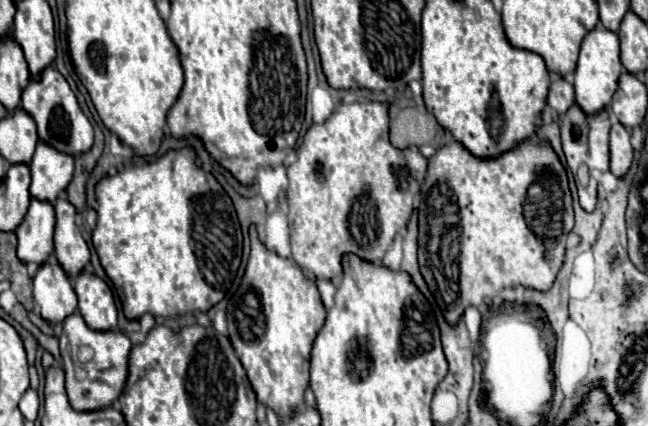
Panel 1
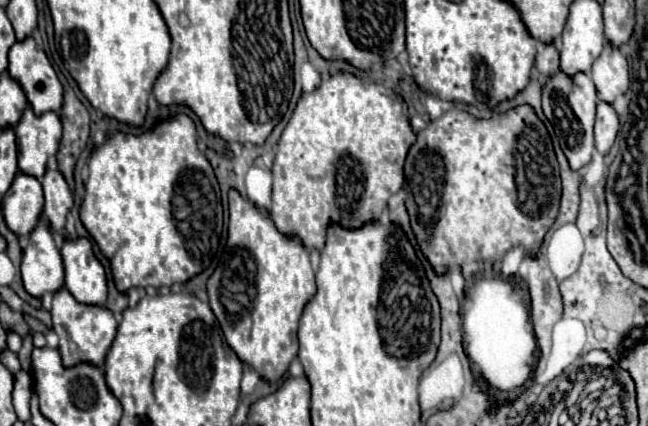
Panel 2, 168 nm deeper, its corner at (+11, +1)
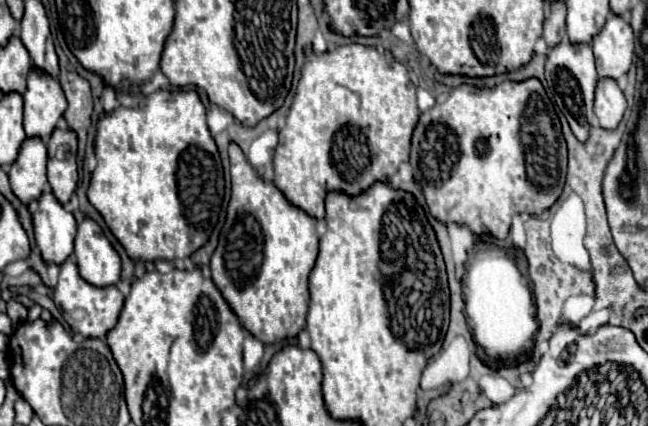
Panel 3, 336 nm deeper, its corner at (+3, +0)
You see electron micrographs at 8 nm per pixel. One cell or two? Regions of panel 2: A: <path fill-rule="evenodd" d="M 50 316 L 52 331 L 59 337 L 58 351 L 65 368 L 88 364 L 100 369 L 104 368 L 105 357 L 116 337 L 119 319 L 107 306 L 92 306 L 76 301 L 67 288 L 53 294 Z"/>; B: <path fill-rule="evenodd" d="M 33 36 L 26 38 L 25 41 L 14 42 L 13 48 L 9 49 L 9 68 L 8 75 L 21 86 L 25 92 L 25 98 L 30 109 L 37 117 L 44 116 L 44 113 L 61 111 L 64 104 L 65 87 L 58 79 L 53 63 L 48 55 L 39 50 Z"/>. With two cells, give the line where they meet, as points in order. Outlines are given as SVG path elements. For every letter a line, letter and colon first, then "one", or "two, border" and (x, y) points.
A: one
B: one

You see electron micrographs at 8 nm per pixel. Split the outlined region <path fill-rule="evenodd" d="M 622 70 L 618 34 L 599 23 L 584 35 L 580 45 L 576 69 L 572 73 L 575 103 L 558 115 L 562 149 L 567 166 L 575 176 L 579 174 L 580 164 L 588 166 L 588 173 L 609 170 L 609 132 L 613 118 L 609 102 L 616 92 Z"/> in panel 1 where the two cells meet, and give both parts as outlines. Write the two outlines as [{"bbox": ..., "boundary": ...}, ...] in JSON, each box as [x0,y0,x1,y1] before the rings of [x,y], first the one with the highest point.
[{"bbox":[572,23,622,113],"boundary":[[[599,23],[588,31],[588,34],[584,35],[580,45],[576,69],[572,73],[575,103],[587,113],[595,113],[604,107],[609,107],[612,95],[618,87],[622,70],[618,34]]]},{"bbox":[558,103,613,176],"boundary":[[[577,103],[572,104],[566,112],[558,115],[560,136],[562,136],[562,149],[566,155],[569,170],[578,176],[580,164],[586,164],[586,172],[609,170],[609,132],[613,118],[609,107],[595,113],[587,113]]]}]

